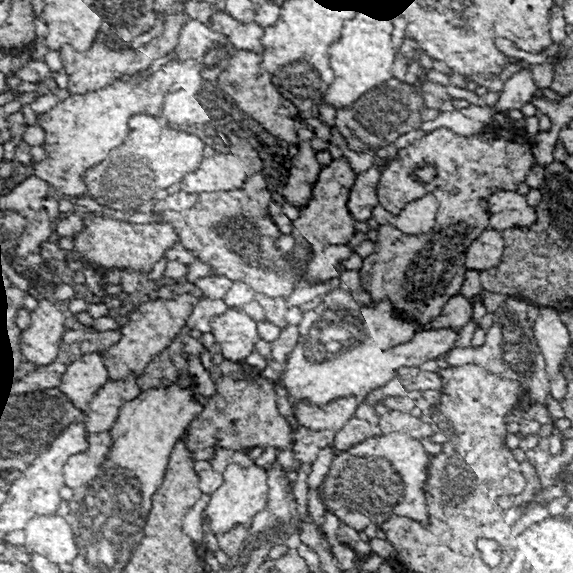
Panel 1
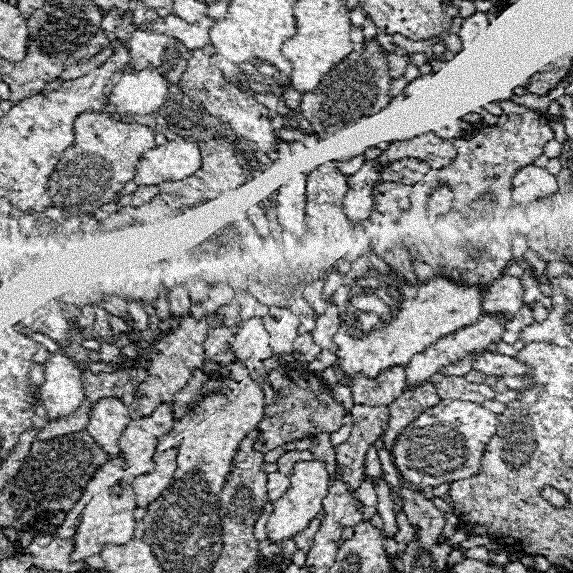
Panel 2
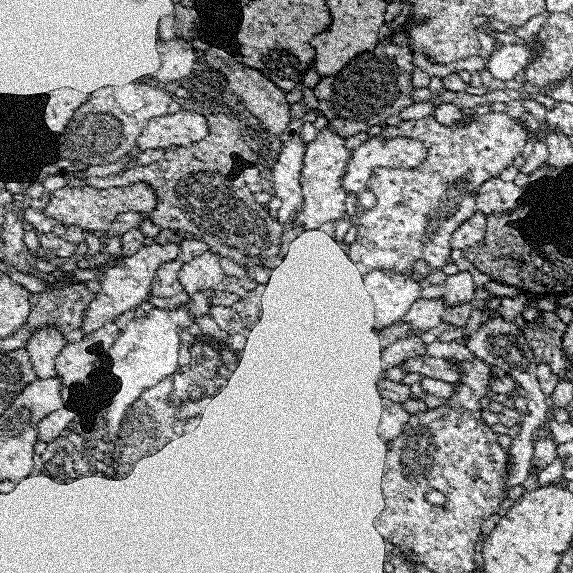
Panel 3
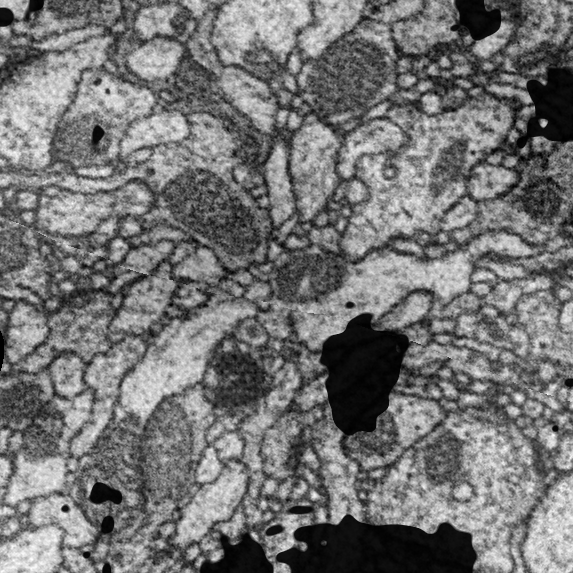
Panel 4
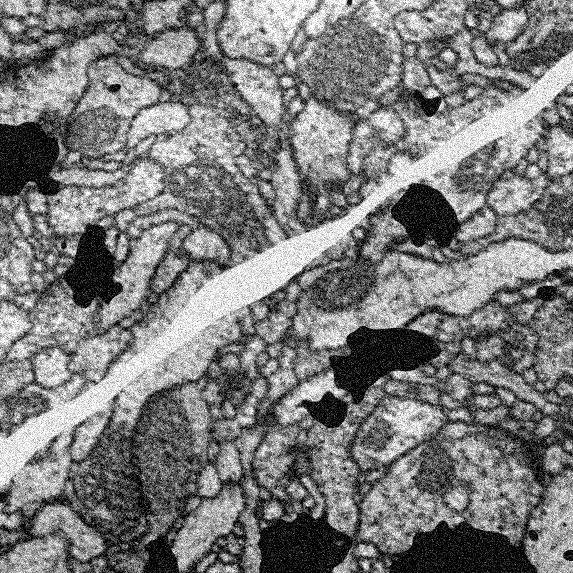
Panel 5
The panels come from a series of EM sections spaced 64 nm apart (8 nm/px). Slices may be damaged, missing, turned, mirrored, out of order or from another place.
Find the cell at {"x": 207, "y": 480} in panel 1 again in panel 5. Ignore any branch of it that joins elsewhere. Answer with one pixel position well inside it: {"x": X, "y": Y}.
{"x": 209, "y": 483}

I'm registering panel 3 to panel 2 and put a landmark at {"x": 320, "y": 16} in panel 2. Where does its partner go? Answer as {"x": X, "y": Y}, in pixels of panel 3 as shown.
{"x": 350, "y": 13}

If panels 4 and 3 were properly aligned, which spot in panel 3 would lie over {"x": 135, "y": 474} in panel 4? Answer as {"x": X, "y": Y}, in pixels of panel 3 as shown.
{"x": 106, "y": 460}

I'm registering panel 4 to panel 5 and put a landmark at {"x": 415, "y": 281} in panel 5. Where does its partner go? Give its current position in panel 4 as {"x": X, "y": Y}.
{"x": 399, "y": 272}

